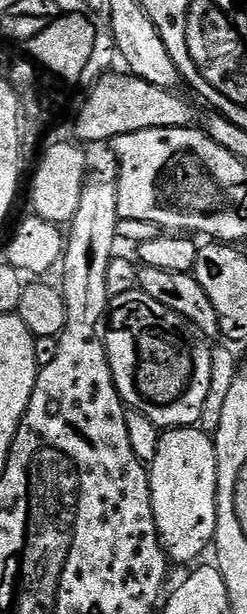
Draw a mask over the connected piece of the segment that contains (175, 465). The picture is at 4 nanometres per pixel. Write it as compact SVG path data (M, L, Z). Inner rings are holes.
M182 426L161 433L158 456L150 464L148 475L154 520L160 533L164 553L173 563L195 563L204 549L213 545L216 537L216 444L200 428Z

